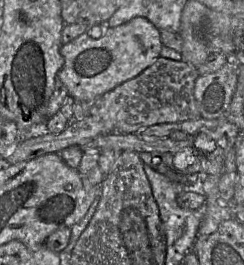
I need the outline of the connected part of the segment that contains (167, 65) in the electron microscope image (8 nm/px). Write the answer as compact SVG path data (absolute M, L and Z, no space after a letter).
M160 56L136 77L99 96L89 105L89 115L100 118L108 134L129 134L156 124L200 119L194 97L195 81L199 76L196 67Z

